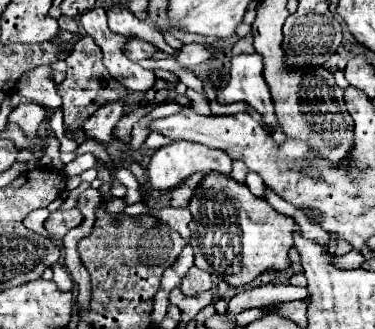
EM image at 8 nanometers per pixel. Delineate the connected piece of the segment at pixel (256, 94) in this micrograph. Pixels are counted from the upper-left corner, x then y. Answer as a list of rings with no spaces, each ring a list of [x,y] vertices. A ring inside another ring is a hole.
[[[241,54],[231,60],[231,78],[223,90],[217,92],[217,100],[221,106],[229,104],[229,98],[241,98],[251,104],[261,116],[263,124],[277,130],[277,116],[273,108],[273,100],[269,94],[269,86],[263,78],[263,58],[255,54]]]

